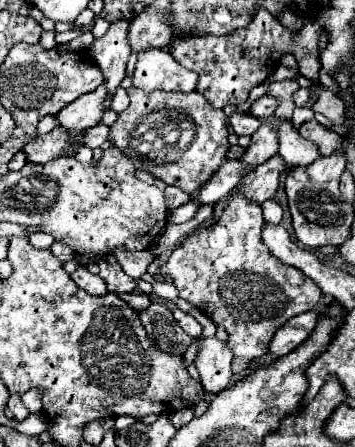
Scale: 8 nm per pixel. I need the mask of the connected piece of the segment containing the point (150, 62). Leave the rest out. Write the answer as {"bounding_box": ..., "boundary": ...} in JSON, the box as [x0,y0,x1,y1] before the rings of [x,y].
{"bounding_box":[134,48,198,92],"boundary":[[[148,48],[148,52],[138,54],[134,70],[134,86],[152,92],[152,90],[178,90],[192,92],[196,90],[198,76],[196,72],[186,70],[170,52],[160,48]]]}

